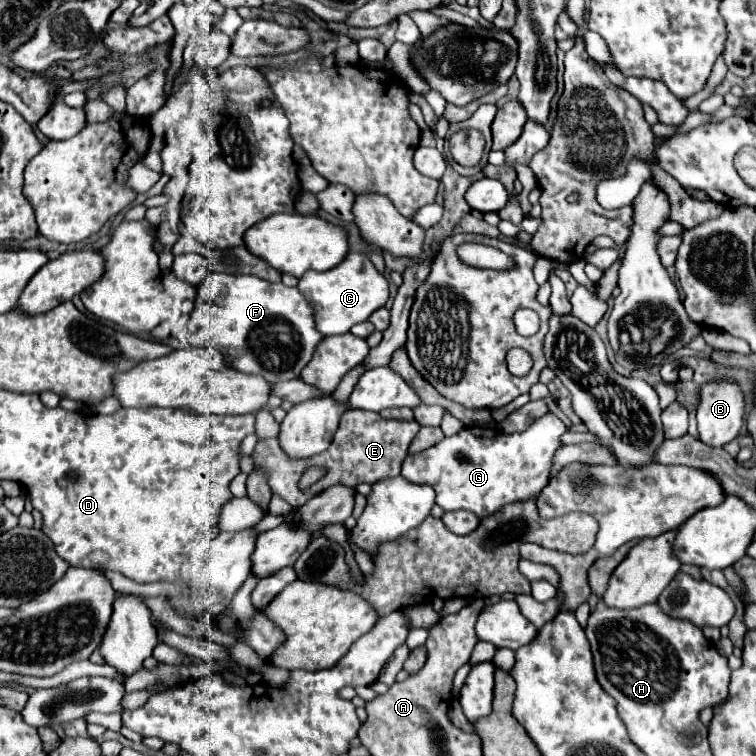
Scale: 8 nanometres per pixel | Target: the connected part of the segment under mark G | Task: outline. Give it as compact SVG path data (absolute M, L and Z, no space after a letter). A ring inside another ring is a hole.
M552 413L536 419L524 433L512 433L512 435L504 435L494 427L464 427L460 433L452 437L444 437L434 447L416 455L408 455L404 459L402 473L404 473L404 479L412 483L428 483L436 491L436 503L444 511L468 509L478 517L488 517L500 511L508 503L530 501L532 497L540 495L540 491L550 481L552 457L556 449L562 445L560 437L564 433L566 433L566 425Z

